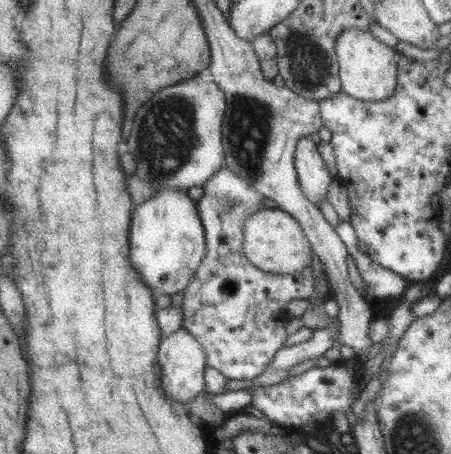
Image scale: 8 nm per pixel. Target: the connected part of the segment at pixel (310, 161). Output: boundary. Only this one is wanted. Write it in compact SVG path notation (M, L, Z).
M310 136L302 137L295 152L295 169L302 192L315 205L328 194L333 176L327 169L325 160L320 154L318 145Z

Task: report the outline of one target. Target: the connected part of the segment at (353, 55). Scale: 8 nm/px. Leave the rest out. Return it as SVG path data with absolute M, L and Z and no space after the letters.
M348 28L337 36L335 53L339 62L341 91L357 100L384 102L388 100L397 86L398 55L393 47L372 36L370 30Z

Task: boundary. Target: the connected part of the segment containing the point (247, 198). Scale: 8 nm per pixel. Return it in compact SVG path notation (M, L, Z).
M226 166L218 170L203 189L204 194L196 203L206 232L207 251L191 283L183 290L183 327L203 346L207 366L215 368L228 379L253 380L265 372L269 360L272 360L276 351L283 347L289 337L289 332L284 326L292 317L285 311L286 304L296 298L308 299L315 294L312 267L309 266L290 277L256 268L244 252L244 224L249 216L264 208L263 194Z

